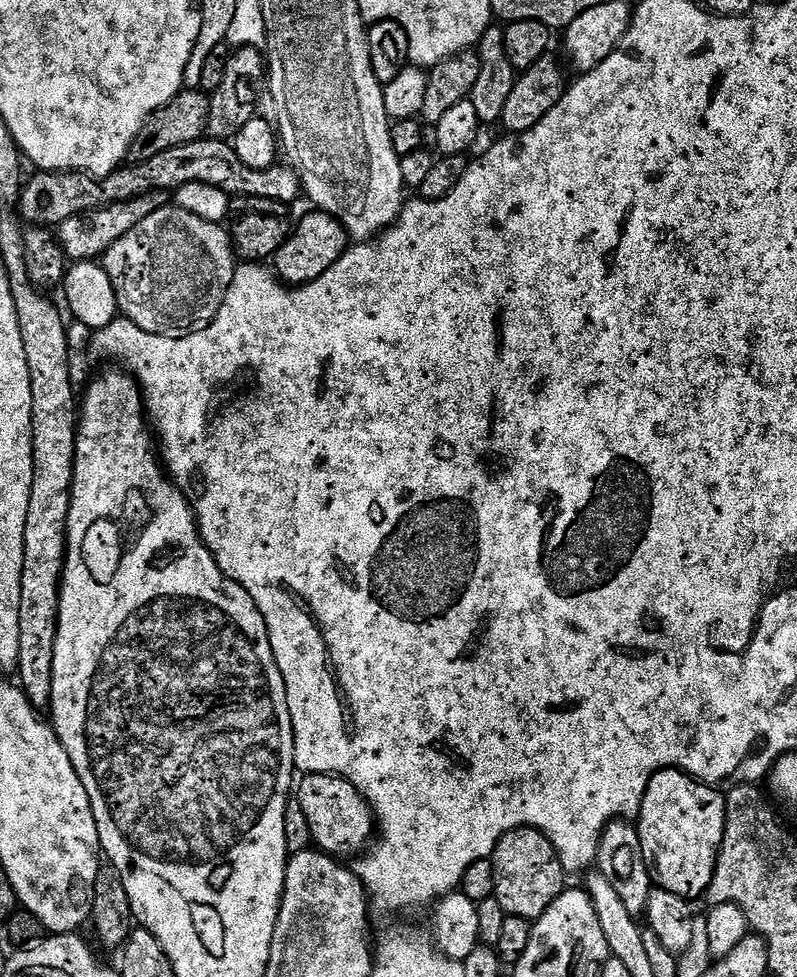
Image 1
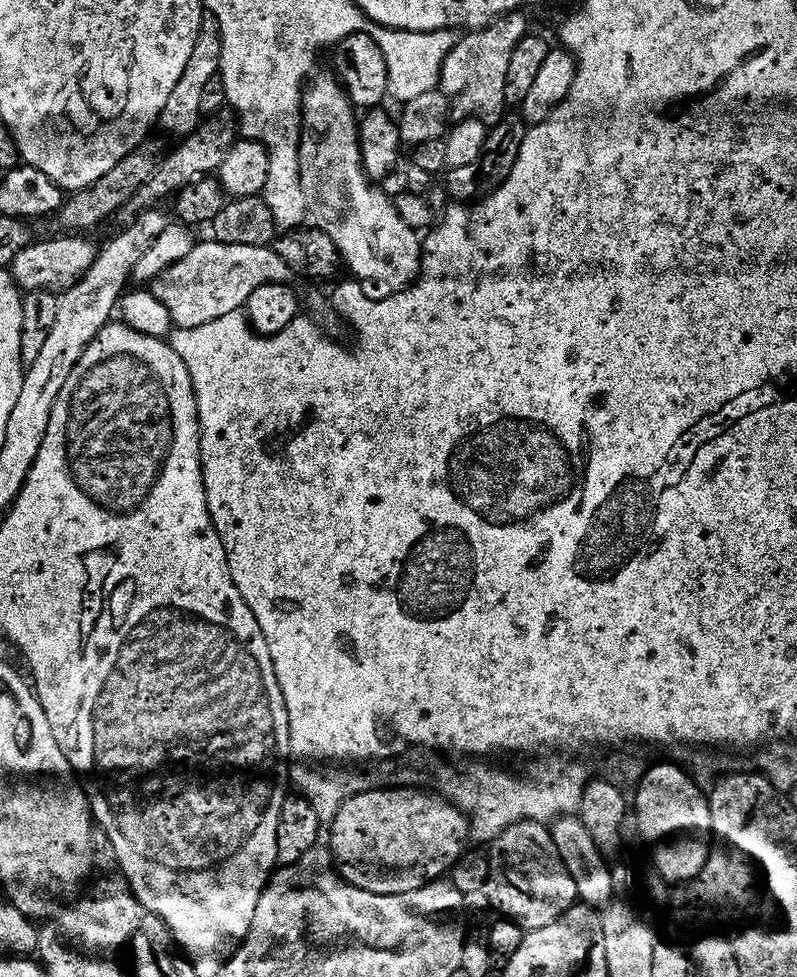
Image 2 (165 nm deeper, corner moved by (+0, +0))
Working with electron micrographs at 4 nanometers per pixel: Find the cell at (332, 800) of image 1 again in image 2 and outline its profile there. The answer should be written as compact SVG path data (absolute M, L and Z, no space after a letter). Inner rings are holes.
M383 787L379 790L358 792L351 796L330 822L332 844L330 851L338 871L348 883L363 892L379 896L401 896L422 890L445 874L459 862L466 852L464 843L470 840L470 821L460 808L431 791L414 788Z

